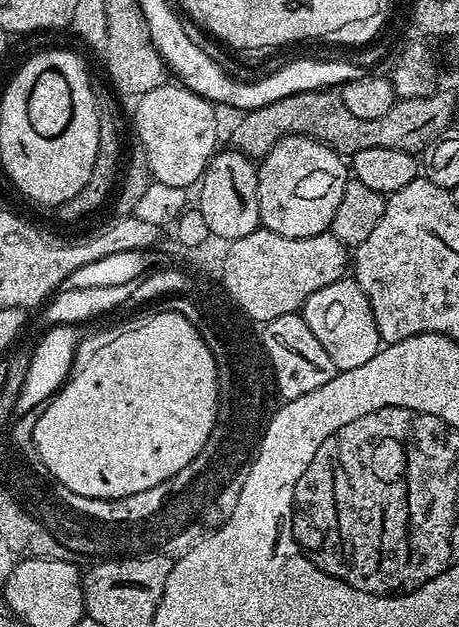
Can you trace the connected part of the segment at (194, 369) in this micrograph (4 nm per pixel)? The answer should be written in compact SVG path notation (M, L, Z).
M158 310L158 320L152 320L146 324L146 328L138 328L138 332L130 332L130 336L122 336L122 340L114 340L110 348L102 348L86 372L74 380L74 384L63 384L58 391L58 404L50 408L50 412L42 413L42 424L38 424L38 443L36 447L42 447L42 456L46 456L44 466L56 476L69 490L76 494L84 494L88 498L120 498L128 494L136 494L136 490L148 490L148 486L157 484L165 485L173 479L177 472L184 470L186 466L200 454L202 447L208 442L213 432L213 426L217 422L218 398L214 394L214 372L217 367L213 358L213 352L206 345L205 338L197 332L197 328L190 316L182 316L173 310Z

